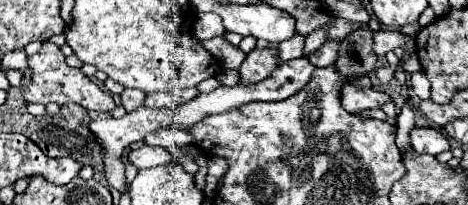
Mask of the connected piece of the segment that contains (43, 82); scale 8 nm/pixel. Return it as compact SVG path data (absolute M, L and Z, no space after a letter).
M44 42L40 52L34 54L32 58L28 58L28 66L30 66L32 78L30 78L30 84L24 88L26 102L40 102L40 104L78 102L84 108L94 110L94 112L110 112L116 106L112 96L108 92L104 92L98 84L94 84L80 68L70 68L66 64L66 56L60 52L60 46L56 46L52 42Z

